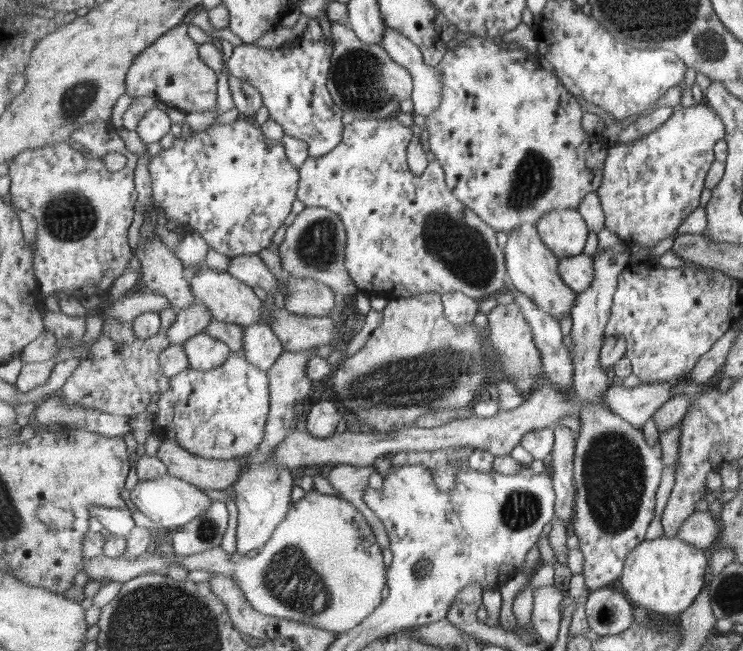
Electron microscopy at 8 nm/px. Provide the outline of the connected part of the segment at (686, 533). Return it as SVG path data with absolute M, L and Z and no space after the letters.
M702 508L683 523L677 537L704 551L711 551L711 544L717 542L721 532L722 529L717 526L717 520L713 514Z

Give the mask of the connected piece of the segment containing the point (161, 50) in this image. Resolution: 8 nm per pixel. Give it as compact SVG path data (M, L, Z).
M185 24L173 28L158 38L135 59L127 75L127 94L135 97L155 97L179 111L196 113L213 111L217 106L218 73L200 56L200 44L190 37Z

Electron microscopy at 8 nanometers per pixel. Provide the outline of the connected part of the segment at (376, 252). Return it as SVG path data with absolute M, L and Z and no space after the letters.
M387 117L385 119L357 119L346 125L343 140L334 151L329 152L319 159L309 157L300 171L300 185L298 188L298 200L306 207L326 208L337 213L341 221L345 224L348 242L346 250L346 266L350 272L351 279L357 284L361 291L383 292L386 296L393 295L394 298L411 298L425 293L439 293L443 296L448 293L461 292L470 298L478 301L496 296L508 288L508 269L506 268L506 254L504 250L497 246L497 230L492 228L487 221L479 217L478 214L469 208L463 201L455 196L455 193L447 184L447 171L443 164L436 158L430 163L429 168L421 175L410 169L408 162L408 149L414 138L413 130L403 124L399 119Z

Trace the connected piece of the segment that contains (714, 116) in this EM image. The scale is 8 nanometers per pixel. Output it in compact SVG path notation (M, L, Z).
M694 104L690 107L685 107L675 111L673 116L663 125L661 128L655 130L651 134L647 134L644 137L638 138L633 142L618 142L614 147L608 149L607 164L604 164L604 173L603 173L603 186L599 187L598 195L601 199L605 215L606 215L606 229L617 234L623 242L628 243L629 245L637 243L638 245L643 246L643 250L638 251L636 254L630 257L630 263L641 263L643 261L651 260L647 250L657 246L661 240L665 238L671 238L671 236L677 235L677 230L679 226L699 208L699 206L704 205L707 194L705 192L705 183L707 180L707 175L710 173L712 164L716 160L715 147L716 144L721 140L725 139L727 134L727 127L725 122L723 122L722 116L719 116L718 112L715 112L714 108L711 108L708 104Z

